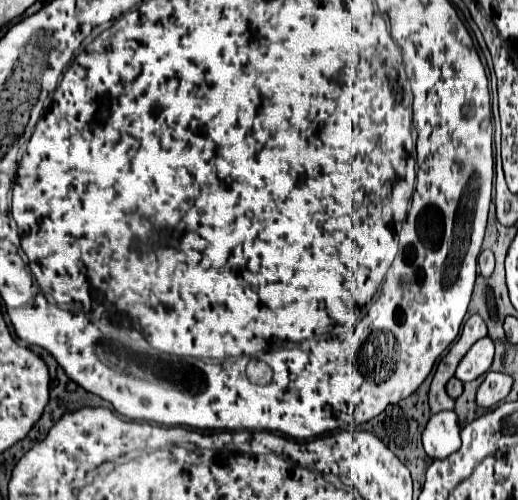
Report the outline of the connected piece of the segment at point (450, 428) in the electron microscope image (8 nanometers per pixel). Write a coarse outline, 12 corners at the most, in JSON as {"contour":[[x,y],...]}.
{"contour":[[455,411],[431,415],[423,447],[445,459],[461,447]]}

